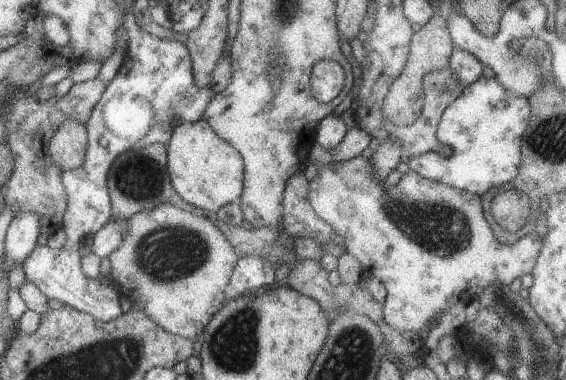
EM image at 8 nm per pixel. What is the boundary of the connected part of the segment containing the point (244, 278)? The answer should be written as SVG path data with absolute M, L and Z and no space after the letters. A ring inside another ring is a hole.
M247 254L236 261L225 293L228 299L243 296L244 293L256 293L261 287L270 287L274 283L274 272L278 267L264 256Z

